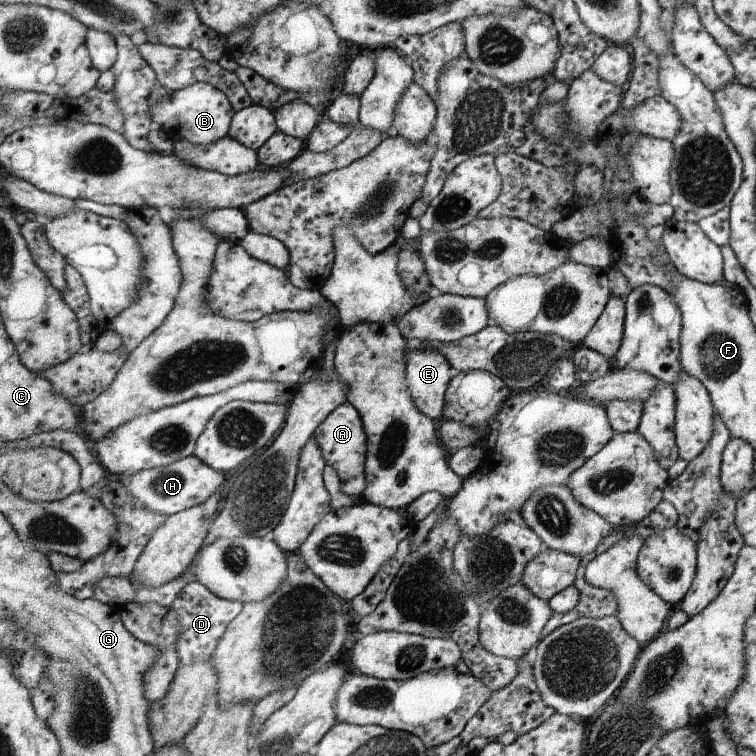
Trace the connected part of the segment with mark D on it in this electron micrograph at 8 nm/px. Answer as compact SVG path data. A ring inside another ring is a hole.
M197 580L187 583L171 605L181 614L181 618L177 621L179 624L178 650L183 667L209 660L224 638L229 625L238 614L241 614L244 607L241 602L213 594L209 588Z

